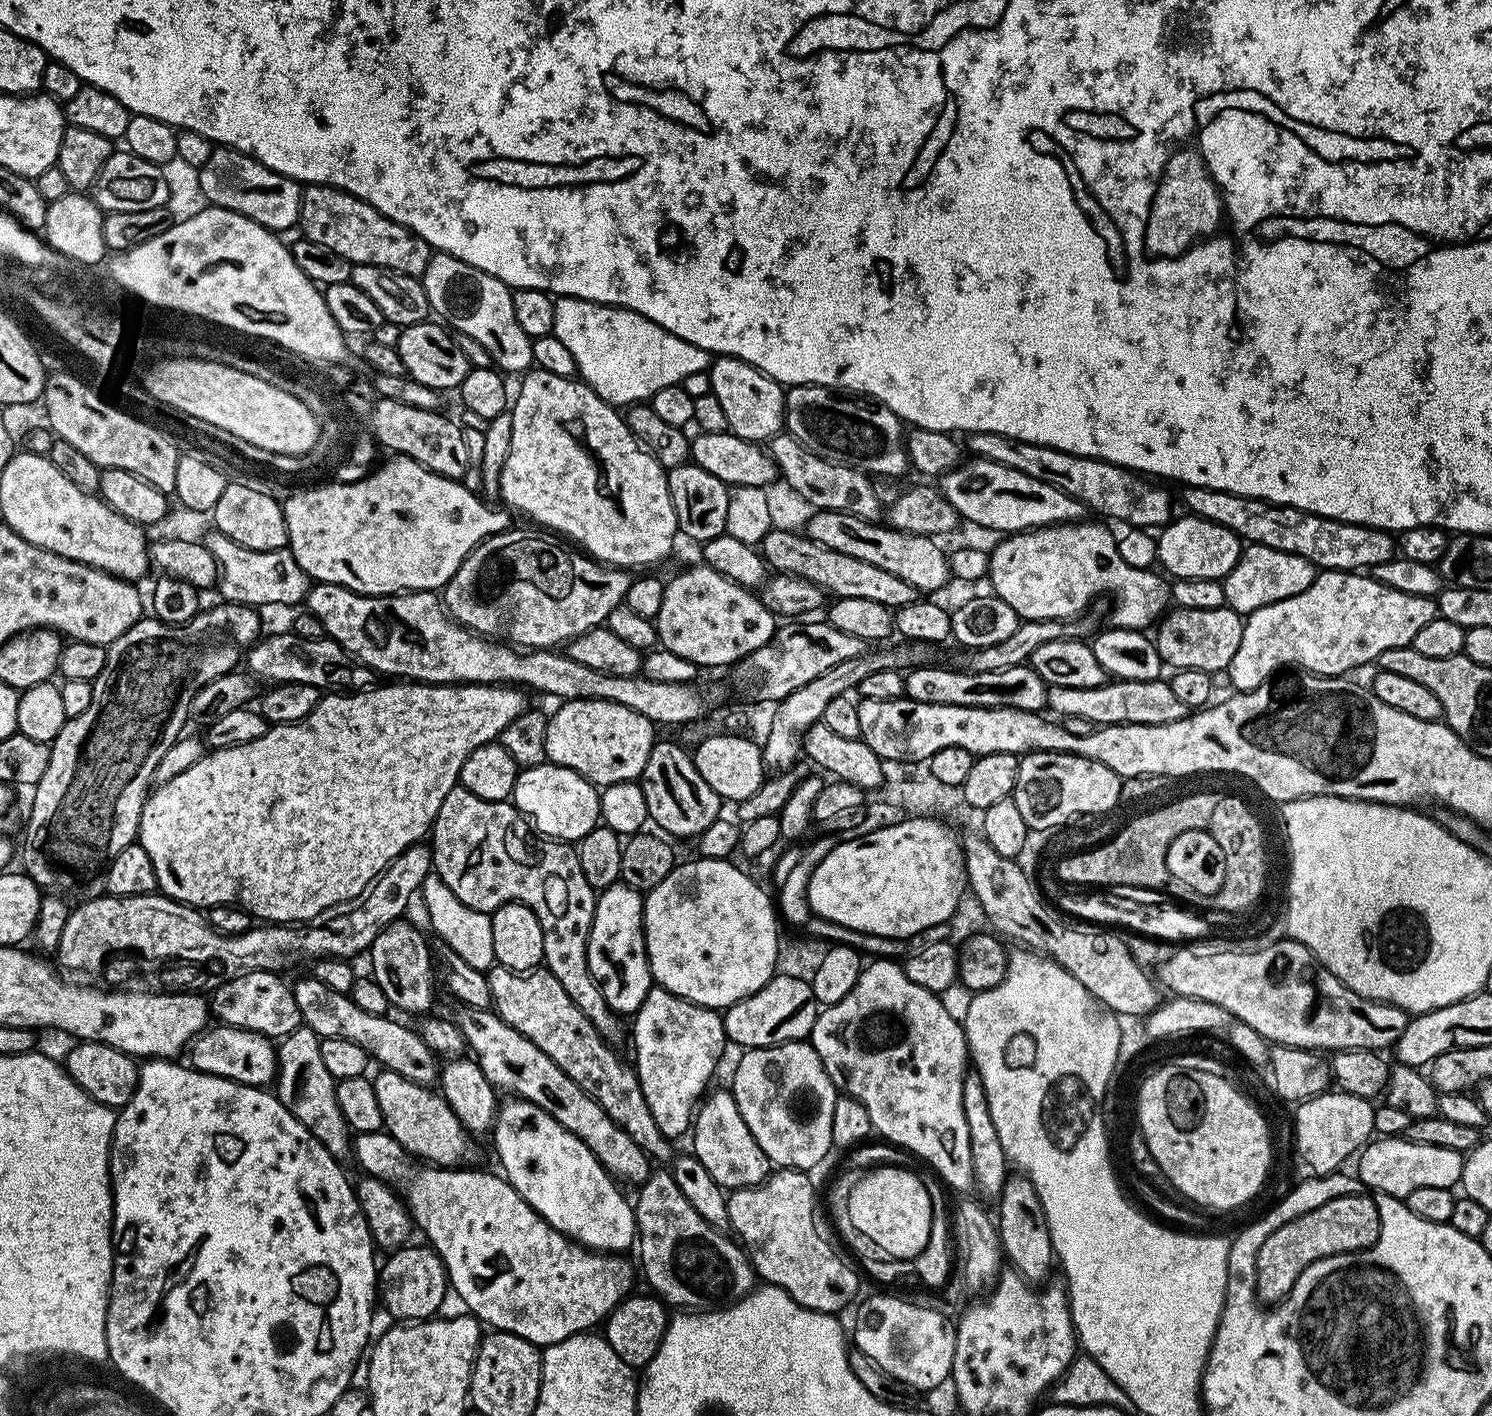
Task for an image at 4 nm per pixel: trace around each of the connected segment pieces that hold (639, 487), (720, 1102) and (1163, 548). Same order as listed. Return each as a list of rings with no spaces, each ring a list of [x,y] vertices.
[[[548,366],[533,367],[523,373],[521,380],[524,381],[521,382],[520,389],[517,392],[515,389],[514,399],[510,404],[513,434],[511,435],[510,450],[501,470],[499,499],[504,499],[505,502],[503,503],[513,513],[518,514],[518,512],[521,512],[522,515],[529,516],[536,523],[533,525],[539,526],[552,534],[561,532],[562,535],[569,536],[576,543],[573,545],[579,546],[593,560],[599,560],[601,564],[625,570],[644,570],[647,569],[644,568],[647,564],[656,564],[659,560],[666,559],[672,552],[672,539],[678,536],[674,506],[670,502],[666,469],[652,455],[641,448],[638,441],[630,434],[628,427],[625,426],[624,416],[621,413],[616,413],[619,411],[613,405],[607,404],[598,393],[579,379],[573,378],[571,380],[568,376],[559,376],[558,373],[551,372],[550,369],[551,367]]]
[[[731,1091],[716,1092],[708,1098],[699,1105],[690,1128],[691,1151],[698,1162],[706,1166],[710,1178],[714,1178],[714,1182],[718,1182],[725,1190],[749,1188],[767,1180],[774,1165],[766,1158],[762,1146],[758,1146],[754,1134],[750,1134],[750,1126],[746,1126]]]
[[[1177,515],[1159,529],[1156,536],[1156,559],[1159,567],[1164,567],[1163,571],[1177,580],[1206,578],[1223,581],[1230,574],[1230,570],[1234,570],[1240,557],[1240,537],[1226,530],[1226,526],[1218,526],[1218,522],[1210,522],[1201,516],[1183,515]]]

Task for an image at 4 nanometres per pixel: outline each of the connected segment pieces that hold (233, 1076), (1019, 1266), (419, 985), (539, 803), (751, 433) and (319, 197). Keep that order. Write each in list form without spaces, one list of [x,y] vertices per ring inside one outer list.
[[[212,1026],[192,1041],[190,1064],[200,1072],[209,1072],[239,1084],[249,1084],[258,1088],[271,1085],[276,1079],[276,1049],[277,1045],[269,1037],[257,1032],[227,1026]]]
[[[1020,1174],[1009,1175],[1004,1183],[998,1207],[1000,1207],[1000,1216],[998,1215],[1000,1251],[1003,1259],[1007,1263],[1009,1260],[1012,1263],[1009,1264],[1011,1271],[1016,1272],[1023,1280],[1027,1280],[1029,1285],[1043,1285],[1049,1279],[1047,1276],[1052,1268],[1054,1270],[1054,1253],[1046,1214],[1031,1182]]]
[[[401,918],[389,925],[387,929],[376,936],[369,948],[372,960],[372,978],[382,988],[389,1005],[412,1014],[429,1013],[434,1002],[434,964],[431,959],[431,949],[423,931],[410,925]]]
[[[551,762],[523,769],[516,777],[510,800],[539,835],[553,840],[579,842],[601,823],[597,785]]]
[[[720,356],[713,359],[708,371],[711,392],[718,398],[722,411],[726,414],[728,431],[743,440],[767,442],[781,432],[784,422],[785,389],[774,378],[765,372],[759,372],[744,360],[736,360],[733,356]]]
[[[326,184],[307,185],[300,193],[300,219],[298,228],[303,239],[310,242],[318,242],[326,246],[326,250],[334,250],[334,254],[342,254],[354,264],[373,264],[390,270],[398,270],[402,274],[410,274],[417,278],[423,277],[426,270],[426,262],[430,262],[433,248],[421,238],[417,232],[412,232],[406,226],[394,222],[389,216],[384,216],[374,206],[370,206],[364,200],[359,200],[341,188],[334,188]]]

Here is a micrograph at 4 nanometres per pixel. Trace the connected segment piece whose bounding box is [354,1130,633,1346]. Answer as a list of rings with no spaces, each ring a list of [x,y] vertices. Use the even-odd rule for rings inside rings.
[[[387,1130],[359,1133],[354,1140],[354,1156],[355,1152],[356,1164],[364,1174],[389,1186],[395,1185],[397,1180],[404,1187],[402,1196],[415,1227],[428,1235],[427,1243],[440,1255],[448,1272],[451,1291],[460,1295],[461,1302],[468,1307],[465,1309],[481,1325],[498,1332],[518,1334],[518,1338],[526,1338],[526,1342],[537,1346],[557,1344],[595,1329],[592,1327],[607,1318],[633,1291],[632,1264],[624,1260],[628,1258],[585,1248],[554,1230],[503,1175],[495,1171],[460,1172],[464,1170],[439,1166],[412,1168],[413,1161]]]

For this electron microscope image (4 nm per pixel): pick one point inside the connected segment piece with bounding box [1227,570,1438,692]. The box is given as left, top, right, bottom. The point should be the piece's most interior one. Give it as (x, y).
(1342, 621)

